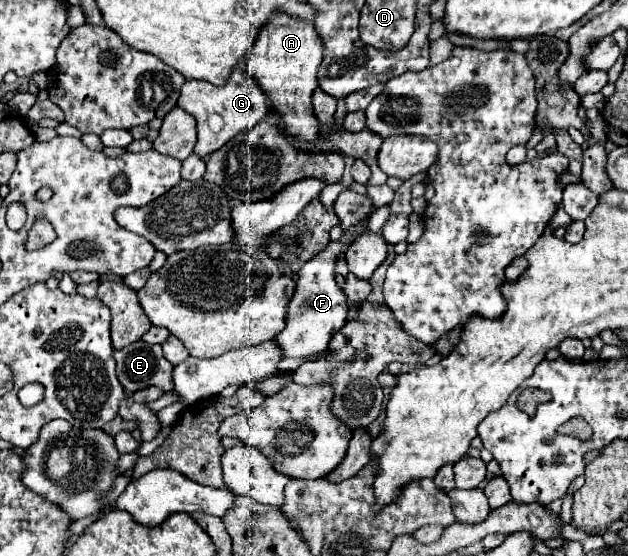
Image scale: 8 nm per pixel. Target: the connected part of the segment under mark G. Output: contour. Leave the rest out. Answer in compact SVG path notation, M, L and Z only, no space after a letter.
M244 61L234 67L228 81L220 87L206 83L206 81L196 81L196 79L186 81L182 91L180 91L178 105L196 117L198 143L194 147L194 153L200 157L214 153L216 149L226 145L236 133L240 133L246 127L252 127L254 123L262 121L268 113L266 93L262 91L262 87L258 87L258 83L254 83L254 79L250 79L250 75L246 75L246 63Z

